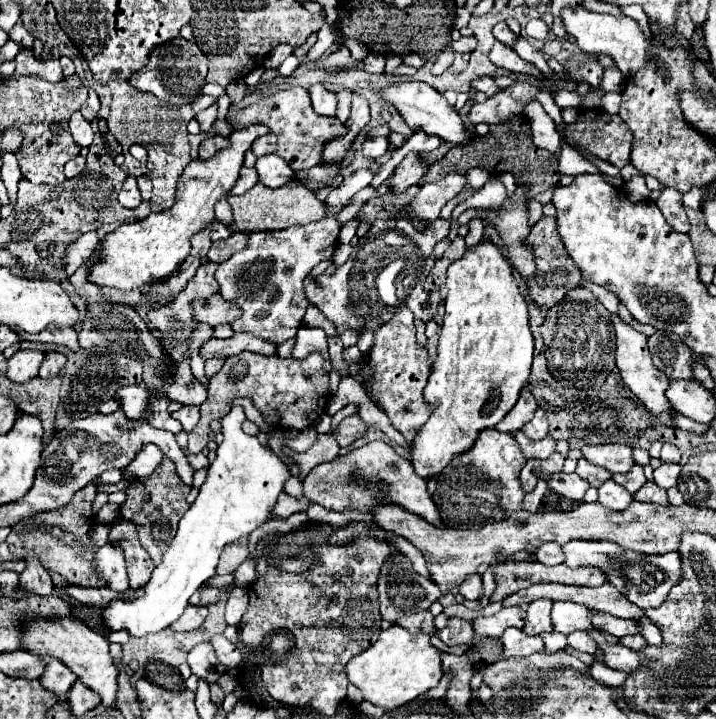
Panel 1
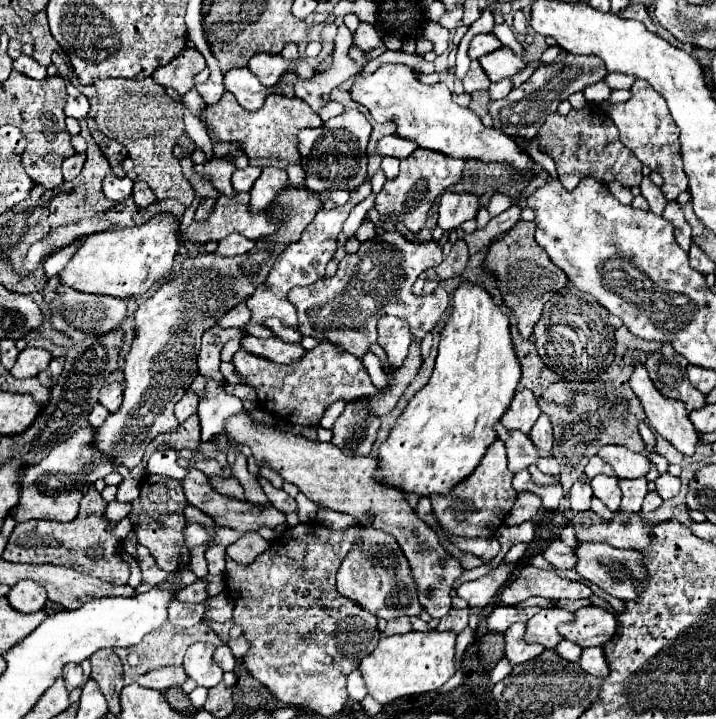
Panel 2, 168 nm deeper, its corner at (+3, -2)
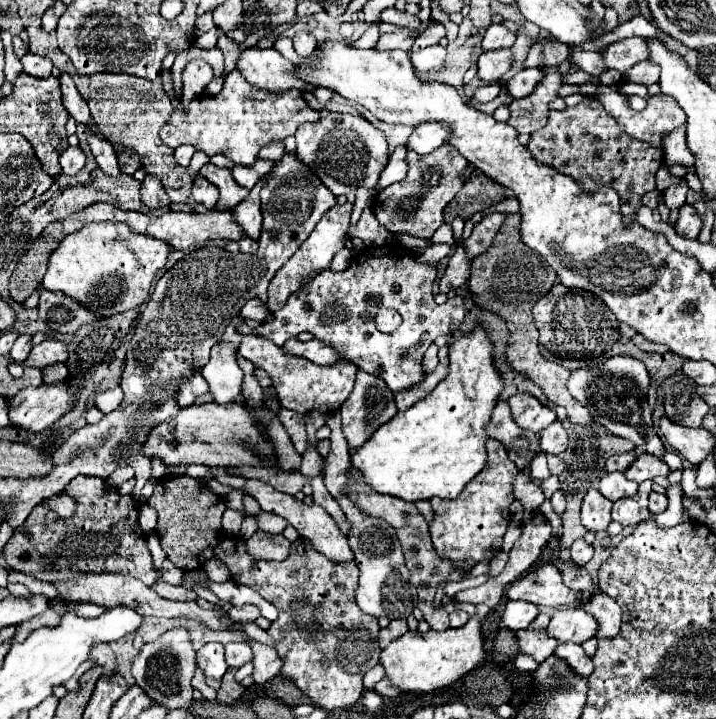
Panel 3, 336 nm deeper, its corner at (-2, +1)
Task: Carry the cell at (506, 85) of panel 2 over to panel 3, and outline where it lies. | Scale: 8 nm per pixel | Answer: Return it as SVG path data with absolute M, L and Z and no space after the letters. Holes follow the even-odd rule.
M522 69L508 81L508 91L514 99L528 97L530 93L534 93L538 81L542 81L540 69Z

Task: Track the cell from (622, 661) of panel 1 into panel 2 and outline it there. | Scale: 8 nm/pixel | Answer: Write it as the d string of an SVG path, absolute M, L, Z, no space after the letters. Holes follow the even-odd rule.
M585 648L579 660L579 666L597 678L605 678L609 674L609 664L605 660L603 648Z

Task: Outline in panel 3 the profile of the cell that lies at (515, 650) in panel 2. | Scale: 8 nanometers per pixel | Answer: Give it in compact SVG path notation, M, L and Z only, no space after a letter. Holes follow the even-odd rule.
M540 613L534 623L530 625L530 629L526 631L518 631L518 643L520 643L520 651L524 655L534 657L538 663L542 663L546 657L552 655L552 651L556 649L558 641L546 635L546 625L550 623L550 617L546 613Z

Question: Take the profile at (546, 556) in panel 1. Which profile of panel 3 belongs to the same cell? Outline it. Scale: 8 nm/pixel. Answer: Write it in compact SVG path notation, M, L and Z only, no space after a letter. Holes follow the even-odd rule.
M576 539L572 543L572 561L576 565L586 565L592 559L592 555L594 555L594 547L584 539Z

